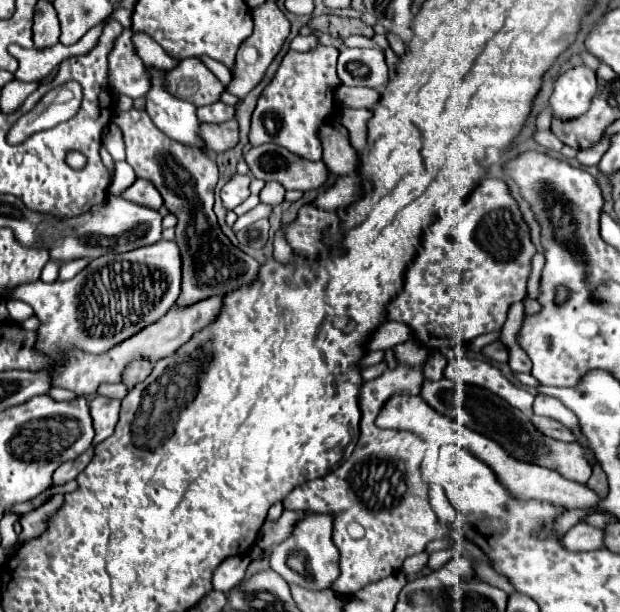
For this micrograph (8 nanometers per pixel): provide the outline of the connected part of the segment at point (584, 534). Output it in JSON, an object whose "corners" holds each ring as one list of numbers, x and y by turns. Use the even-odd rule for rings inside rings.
{"corners":[[577,523,563,537,563,547,567,547,569,551,601,549,601,543,603,543,603,529,589,527,587,523]]}

